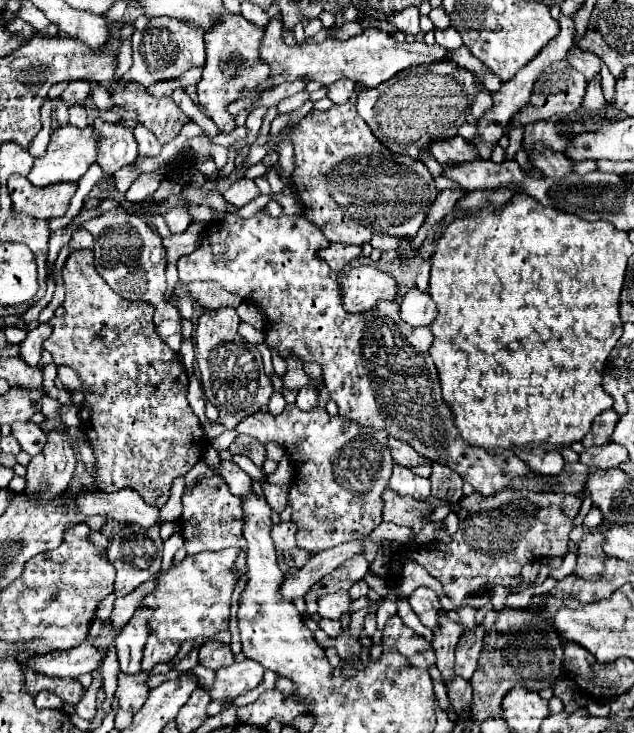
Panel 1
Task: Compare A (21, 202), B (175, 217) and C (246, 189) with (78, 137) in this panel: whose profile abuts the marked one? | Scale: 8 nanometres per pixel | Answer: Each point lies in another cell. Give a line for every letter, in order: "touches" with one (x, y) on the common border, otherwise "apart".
A: touches (46, 185)
B: apart
C: apart

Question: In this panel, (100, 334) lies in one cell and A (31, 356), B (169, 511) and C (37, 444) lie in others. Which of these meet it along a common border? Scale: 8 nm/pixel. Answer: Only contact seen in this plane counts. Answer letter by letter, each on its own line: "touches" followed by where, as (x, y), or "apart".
A: touches (48, 336)
B: touches (171, 489)
C: apart

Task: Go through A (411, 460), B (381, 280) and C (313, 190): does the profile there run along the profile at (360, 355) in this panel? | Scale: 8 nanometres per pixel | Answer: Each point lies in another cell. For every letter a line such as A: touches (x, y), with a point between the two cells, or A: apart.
A: touches (411, 446)
B: touches (361, 311)
C: touches (318, 228)

